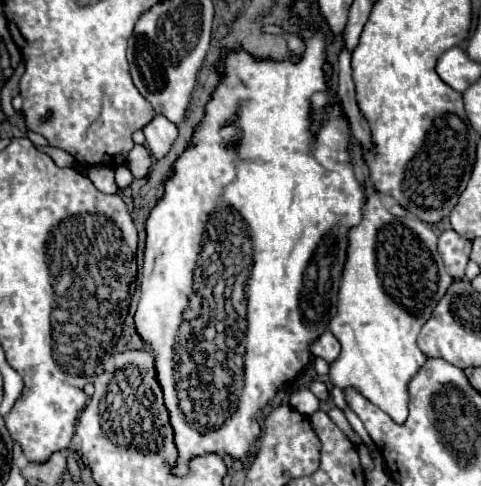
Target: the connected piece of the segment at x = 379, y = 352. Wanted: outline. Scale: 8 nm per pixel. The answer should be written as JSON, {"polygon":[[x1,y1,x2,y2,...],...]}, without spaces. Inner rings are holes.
{"polygon":[[372,192,366,198,362,222,350,230,350,248,342,274,338,314,328,324,330,332,342,344,338,360,330,364,330,382,338,388,354,386,398,424,404,422,408,416,406,384,426,360,416,344,416,336,452,282,452,276,446,272,442,258,436,252,436,240,436,234,426,222,420,222,420,218,416,218,414,214,408,214,406,218,392,216,384,208,380,194],[398,300,410,300,410,310]]}

